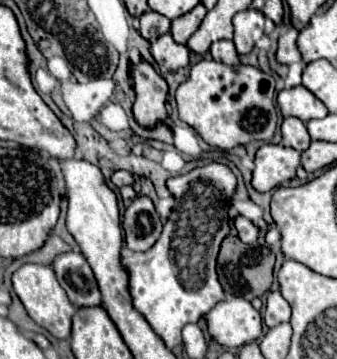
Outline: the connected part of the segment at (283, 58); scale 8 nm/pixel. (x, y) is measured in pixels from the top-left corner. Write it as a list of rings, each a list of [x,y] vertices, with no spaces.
[[[288,29],[286,33],[282,33],[278,37],[278,49],[276,49],[276,61],[280,65],[292,65],[292,63],[300,63],[300,55],[298,55],[298,49],[294,47],[294,39],[298,37],[298,31],[296,29]]]

